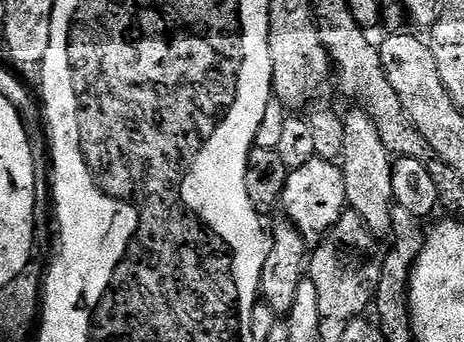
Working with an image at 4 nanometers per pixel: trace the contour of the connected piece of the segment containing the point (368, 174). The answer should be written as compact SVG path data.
M353 109L354 111L344 112L345 128L343 129L343 170L345 172L345 201L346 204L360 215L361 220L369 226L370 232L374 236L388 236L393 230L391 213L394 209L393 190L391 189L391 173L393 172L394 160L391 158L391 152L387 145L383 145L383 137L379 135L379 129L375 129L375 121L366 111Z

